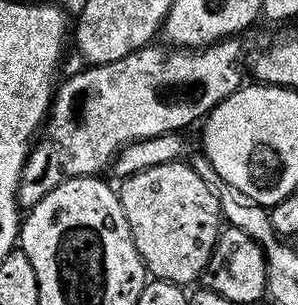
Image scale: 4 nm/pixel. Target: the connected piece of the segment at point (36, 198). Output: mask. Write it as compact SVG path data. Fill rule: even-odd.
M236 38L220 40L199 50L169 50L167 47L149 46L126 54L114 62L84 66L64 85L55 89L52 106L48 109L42 135L33 143L24 169L20 172L20 185L16 202L21 209L33 208L47 192L54 190L64 180L75 176L95 176L115 161L127 144L146 138L179 133L187 124L203 121L214 106L242 86L246 76L246 56L241 41Z

